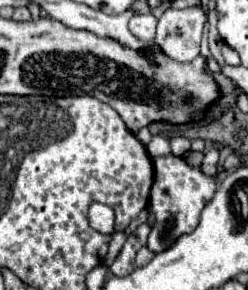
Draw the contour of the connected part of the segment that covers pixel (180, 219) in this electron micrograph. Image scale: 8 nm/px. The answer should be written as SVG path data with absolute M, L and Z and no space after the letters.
M167 155L167 157L157 157L153 159L155 167L155 179L151 187L151 197L149 197L149 209L155 215L153 229L149 233L147 247L153 253L161 253L163 249L169 249L181 235L187 235L195 231L199 223L199 215L203 207L211 201L215 193L215 179L205 175L199 167L191 167L185 163L185 159Z

